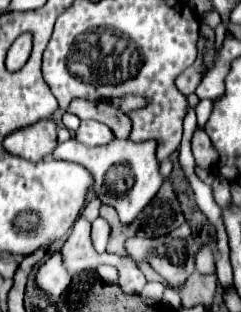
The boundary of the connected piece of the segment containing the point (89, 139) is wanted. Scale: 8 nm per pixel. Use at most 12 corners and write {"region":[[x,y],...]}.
{"region":[[88,119],[76,129],[76,141],[86,147],[108,145],[112,131]]}

